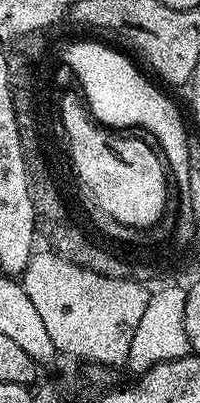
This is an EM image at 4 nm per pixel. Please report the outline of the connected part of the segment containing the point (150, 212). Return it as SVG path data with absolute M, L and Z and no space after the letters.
M60 95L58 99L58 108L61 113L61 125L64 127L64 137L66 140L68 157L71 159L72 170L75 172L77 180L82 184L83 190L89 191L91 202L98 204L101 209L113 218L114 221L122 224L122 226L130 226L141 229L149 229L155 226L155 224L162 217L163 205L166 204L166 191L167 191L167 177L166 167L162 162L161 156L158 154L157 148L151 147L144 143L143 138L136 137L136 139L127 139L127 134L113 133L109 128L101 125L89 112L86 110L85 104L81 102L79 98L75 99L72 95Z

